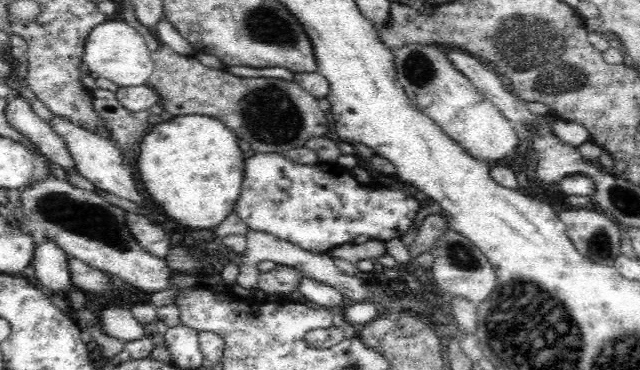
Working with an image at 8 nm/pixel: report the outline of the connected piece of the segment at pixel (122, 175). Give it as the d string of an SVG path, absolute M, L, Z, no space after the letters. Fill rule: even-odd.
M53 117L49 123L53 130L65 140L79 174L84 176L87 181L91 181L97 190L107 191L111 195L117 195L121 199L127 199L131 203L145 207L145 199L137 192L130 162L127 161L127 158L123 158L121 150L109 138L84 130L66 118Z

